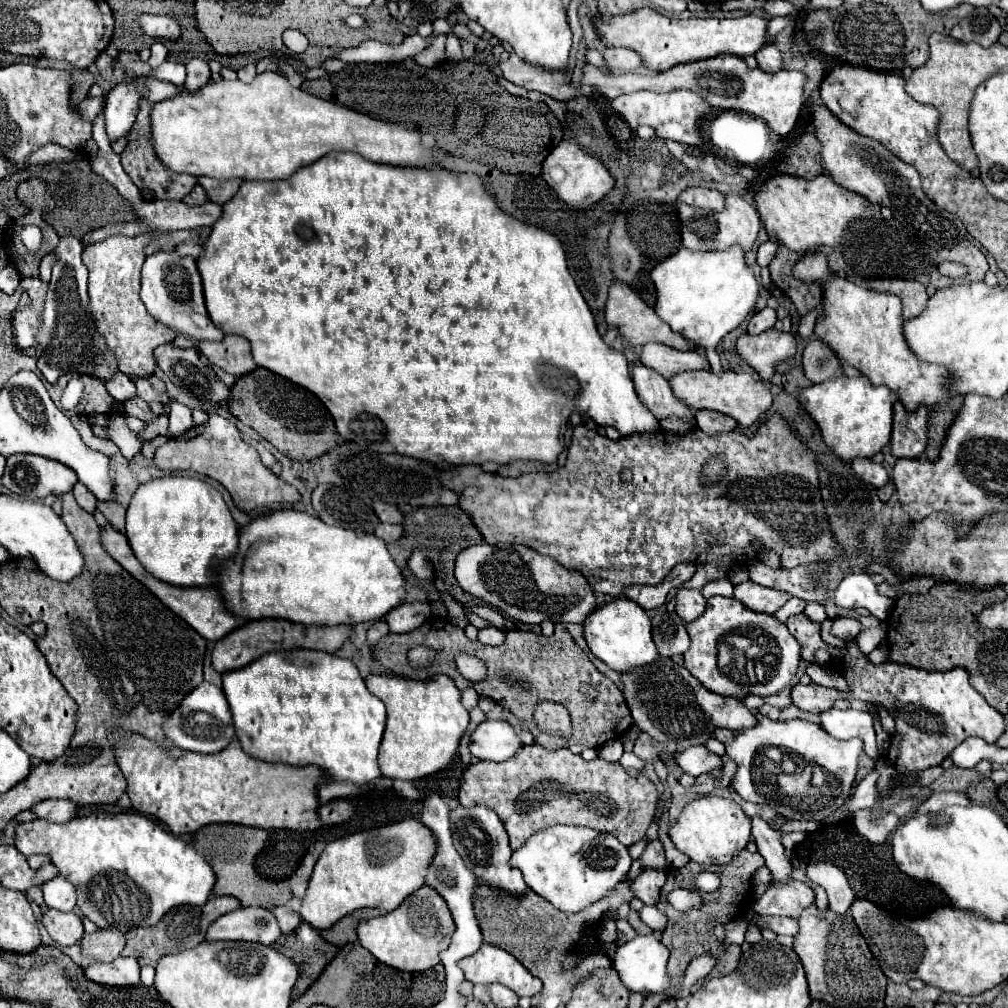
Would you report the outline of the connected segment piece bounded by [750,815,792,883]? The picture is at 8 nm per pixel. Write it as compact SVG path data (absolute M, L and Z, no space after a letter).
M754 815L750 817L752 821L752 837L756 841L758 853L766 859L766 867L772 871L772 881L792 881L790 871L792 865L784 857L784 847L782 847L782 833L772 829L762 817Z

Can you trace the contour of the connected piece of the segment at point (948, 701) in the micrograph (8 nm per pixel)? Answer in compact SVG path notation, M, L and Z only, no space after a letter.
M798 613L798 615L792 615L788 617L786 621L790 633L798 639L798 643L802 645L802 659L808 661L808 663L816 663L816 651L818 649L824 649L830 653L830 661L828 661L828 667L836 673L840 673L846 683L848 683L848 691L838 691L838 689L828 689L828 687L820 687L816 683L808 683L808 685L794 685L792 687L792 703L804 711L810 711L810 713L822 713L822 711L828 711L836 699L862 699L874 707L884 707L892 717L894 717L894 723L896 723L896 731L894 731L894 739L898 735L898 759L894 761L894 769L896 773L912 773L912 771L922 771L922 769L928 769L928 767L934 767L934 765L940 765L956 745L960 745L964 739L968 737L982 737L984 741L988 743L996 743L996 739L1004 733L1006 729L1006 719L1002 713L998 713L994 707L990 707L986 703L986 699L968 683L968 671L962 669L962 667L956 667L956 669L950 669L950 671L924 671L924 669L918 669L918 667L912 667L912 665L906 665L906 663L894 663L894 661L886 661L882 665L874 665L868 655L864 655L860 649L858 649L858 643L852 639L846 643L844 649L836 649L836 647L830 647L822 641L820 637L820 623L814 623L810 621L804 613Z

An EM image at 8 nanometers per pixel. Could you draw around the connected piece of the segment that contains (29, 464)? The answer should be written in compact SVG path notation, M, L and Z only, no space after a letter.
M10 455L2 475L4 487L22 497L42 499L48 495L64 495L72 491L78 477L64 463L40 455Z

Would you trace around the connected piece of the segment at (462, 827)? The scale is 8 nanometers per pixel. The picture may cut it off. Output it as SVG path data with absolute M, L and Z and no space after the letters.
M474 805L474 807L456 807L450 809L450 829L452 829L452 839L454 839L454 847L460 853L460 857L464 859L466 867L480 879L484 879L486 883L506 889L514 895L520 895L528 889L528 885L522 879L522 873L518 869L514 869L510 865L510 857L512 857L512 849L508 845L508 835L506 829L500 821L500 817L484 807L484 805Z

